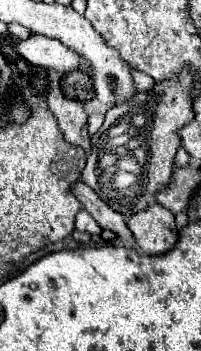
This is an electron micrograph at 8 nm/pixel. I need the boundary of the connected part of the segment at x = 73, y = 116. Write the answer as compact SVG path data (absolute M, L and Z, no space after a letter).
M50 70L48 72L48 108L52 110L52 114L58 118L58 126L64 134L64 138L70 144L76 144L80 148L84 148L86 152L90 152L90 136L88 136L88 128L86 128L86 120L88 114L82 106L82 102L78 100L70 100L64 96L62 88L60 88L60 74Z

